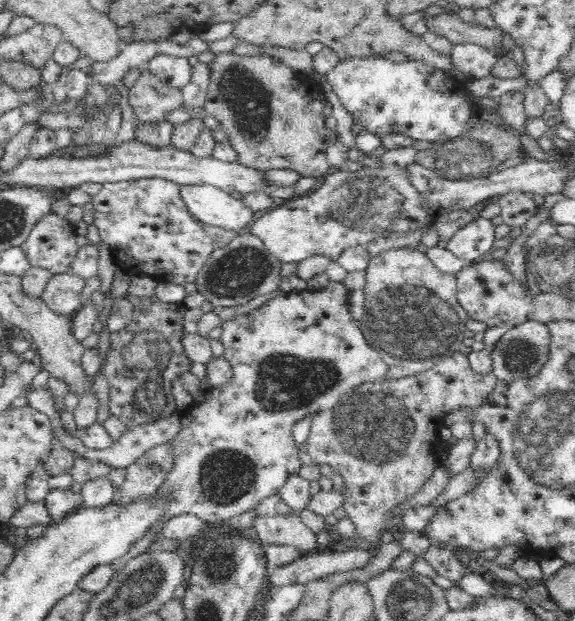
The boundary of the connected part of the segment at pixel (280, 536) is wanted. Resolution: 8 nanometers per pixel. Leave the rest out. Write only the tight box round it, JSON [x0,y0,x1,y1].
[253,514,320,555]

